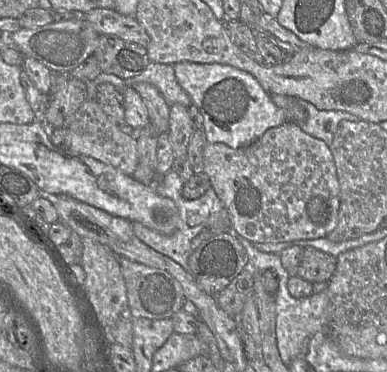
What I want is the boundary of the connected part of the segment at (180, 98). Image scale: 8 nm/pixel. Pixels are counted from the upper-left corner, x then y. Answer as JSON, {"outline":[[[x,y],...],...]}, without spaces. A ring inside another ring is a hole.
{"outline":[[[151,62],[142,73],[124,80],[126,87],[133,87],[134,84],[140,82],[152,84],[159,90],[169,106],[181,104],[188,108],[192,104],[189,95],[176,79],[173,64]]]}

